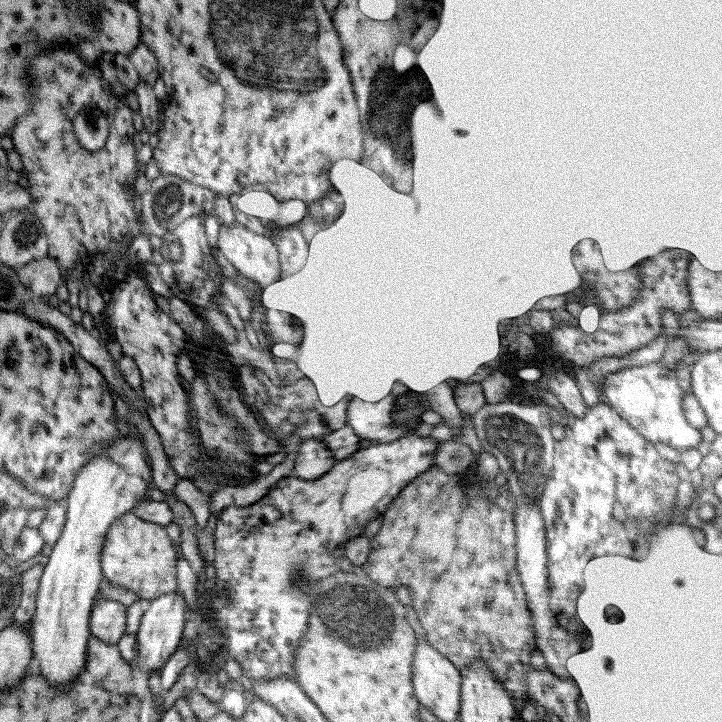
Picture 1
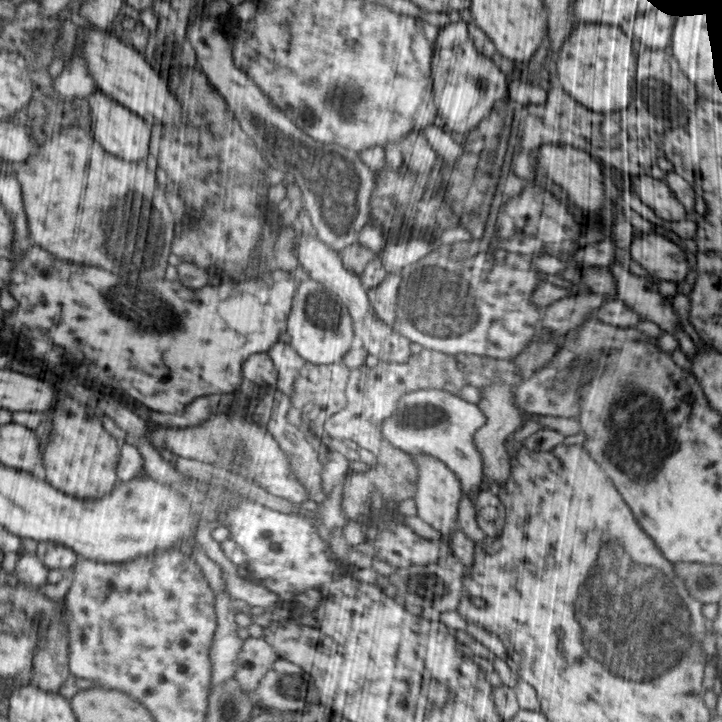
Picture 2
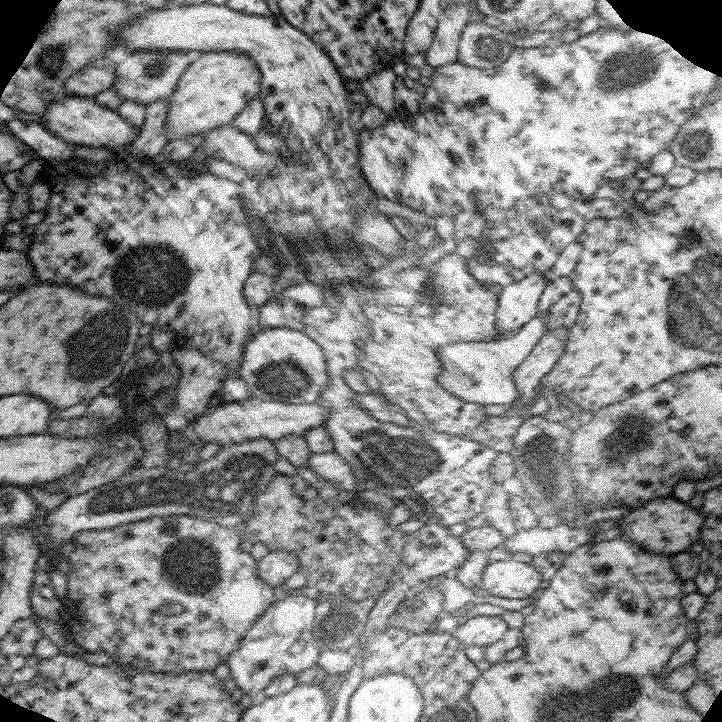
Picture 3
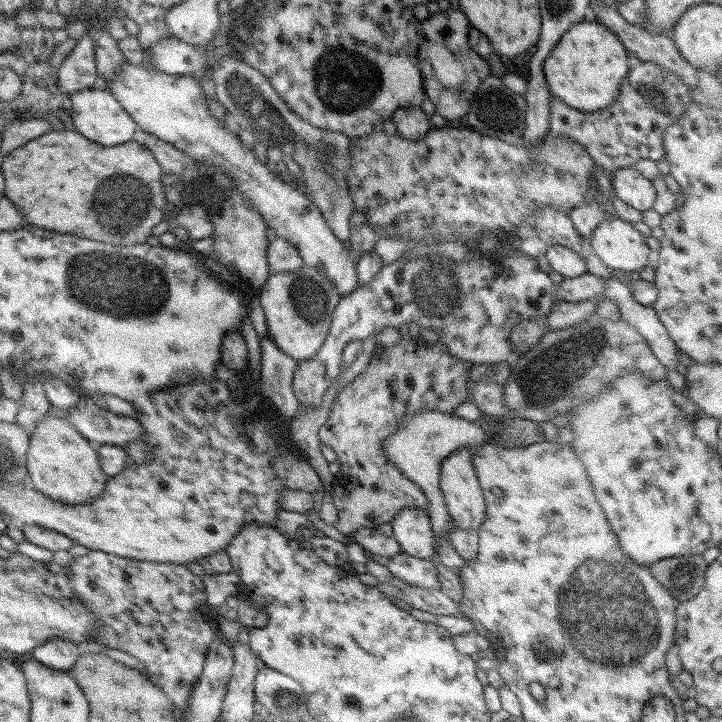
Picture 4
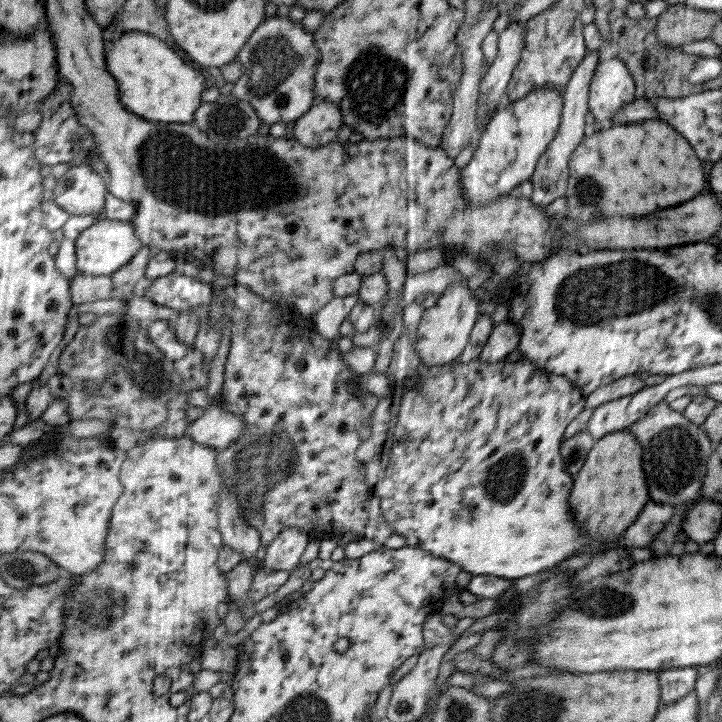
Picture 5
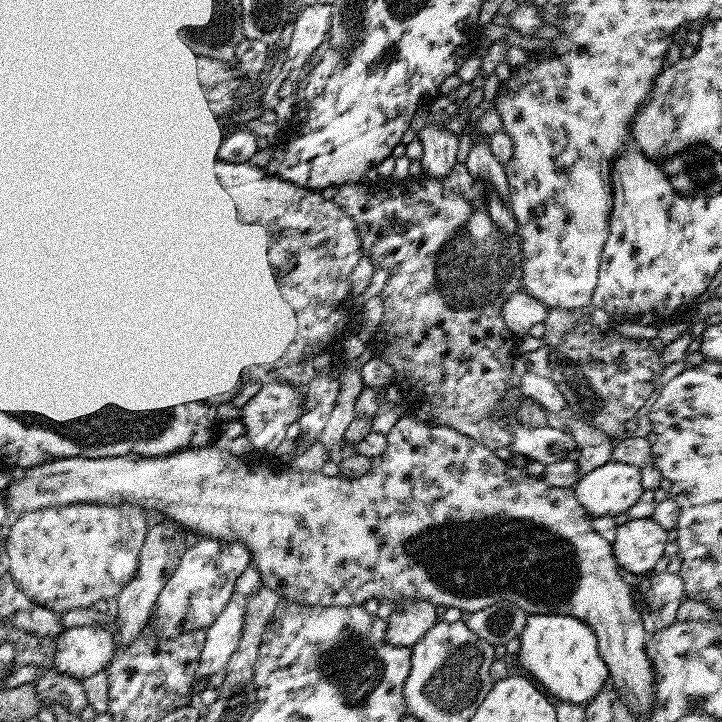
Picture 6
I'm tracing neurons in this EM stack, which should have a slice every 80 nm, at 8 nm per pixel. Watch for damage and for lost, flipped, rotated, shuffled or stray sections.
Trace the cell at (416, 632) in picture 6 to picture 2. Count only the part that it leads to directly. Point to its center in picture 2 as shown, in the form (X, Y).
(417, 155)

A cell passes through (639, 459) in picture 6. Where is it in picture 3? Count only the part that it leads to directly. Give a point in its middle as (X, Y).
(496, 506)

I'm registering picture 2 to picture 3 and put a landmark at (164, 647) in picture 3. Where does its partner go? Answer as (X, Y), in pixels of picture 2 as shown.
(369, 12)

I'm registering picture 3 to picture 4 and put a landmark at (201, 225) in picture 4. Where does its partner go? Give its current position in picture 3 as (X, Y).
(162, 371)

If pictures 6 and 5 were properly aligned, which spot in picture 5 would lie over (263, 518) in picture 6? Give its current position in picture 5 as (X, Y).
(462, 206)

